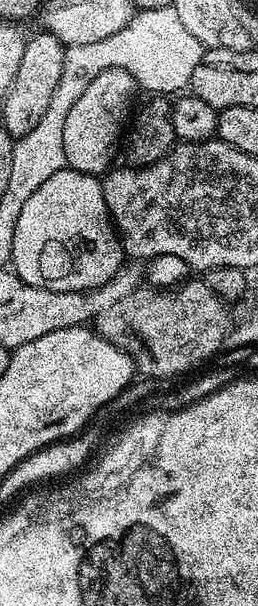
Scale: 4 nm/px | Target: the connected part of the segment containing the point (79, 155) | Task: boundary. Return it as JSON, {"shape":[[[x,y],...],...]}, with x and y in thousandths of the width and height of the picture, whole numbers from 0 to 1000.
{"shape":[[[422,112],[391,119],[391,125],[376,125],[376,132],[345,139],[345,145],[329,145],[314,165],[283,172],[283,180],[252,198],[252,264],[271,279],[384,290],[434,272],[430,259],[446,254],[446,239],[457,234],[465,239],[500,190],[527,173],[523,153],[523,129],[496,116],[469,112]]]}

